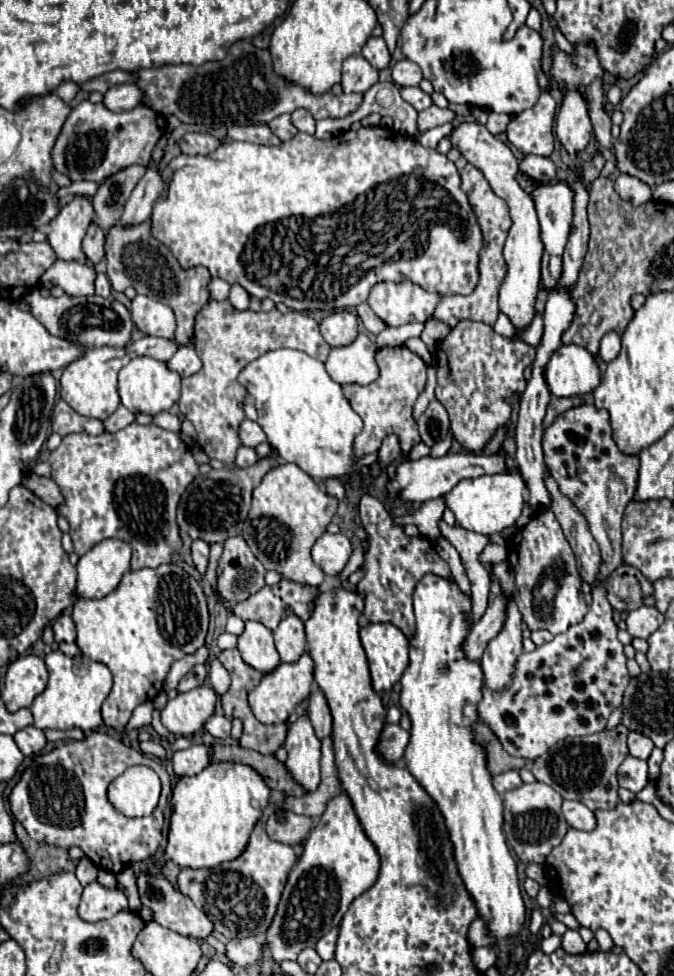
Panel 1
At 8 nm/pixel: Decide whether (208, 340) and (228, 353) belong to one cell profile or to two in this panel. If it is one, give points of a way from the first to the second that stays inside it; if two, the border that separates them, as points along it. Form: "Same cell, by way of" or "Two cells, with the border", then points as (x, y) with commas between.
Same cell, by way of (220, 347)

